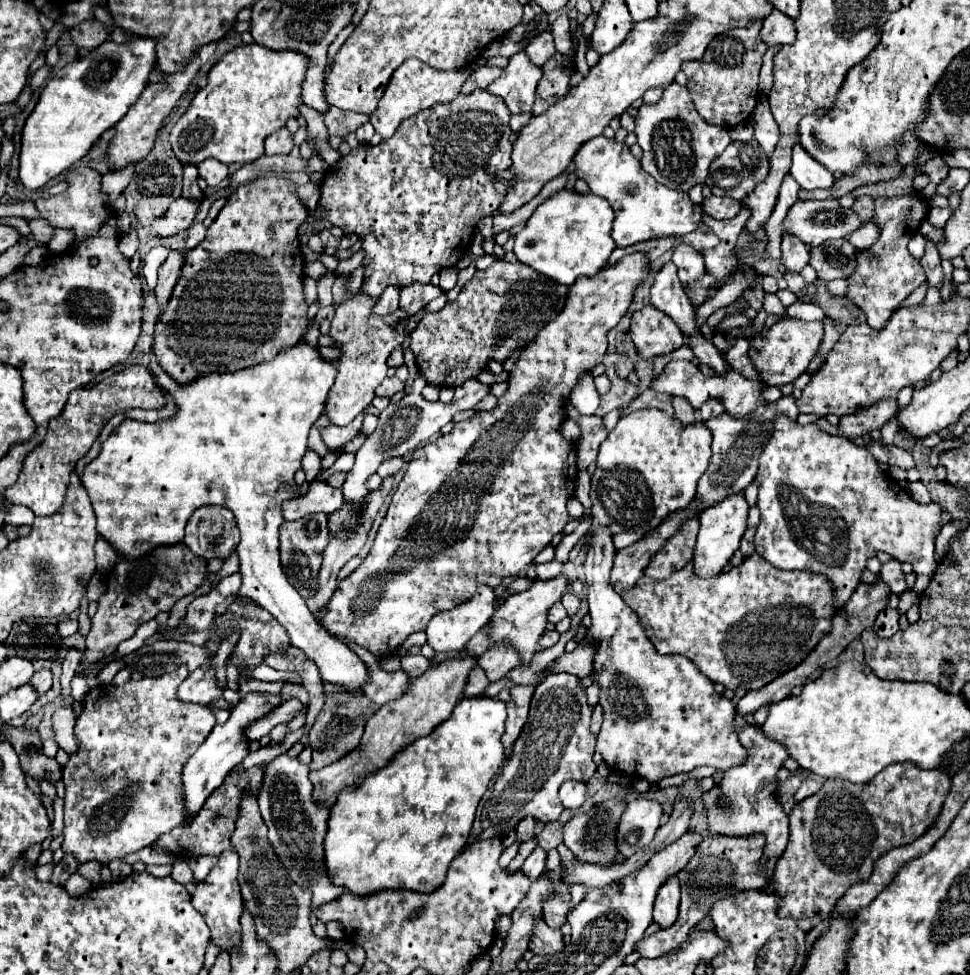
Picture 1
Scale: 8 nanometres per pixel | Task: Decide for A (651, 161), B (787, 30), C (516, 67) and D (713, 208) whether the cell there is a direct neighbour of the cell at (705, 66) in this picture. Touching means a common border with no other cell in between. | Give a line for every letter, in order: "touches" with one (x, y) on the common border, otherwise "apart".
A: touches (699, 112)
B: touches (759, 35)
C: apart
D: apart

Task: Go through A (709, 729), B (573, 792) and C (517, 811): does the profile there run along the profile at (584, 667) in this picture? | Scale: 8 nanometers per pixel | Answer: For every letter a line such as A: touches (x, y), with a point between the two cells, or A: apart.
A: touches (593, 656)
B: apart
C: touches (561, 672)

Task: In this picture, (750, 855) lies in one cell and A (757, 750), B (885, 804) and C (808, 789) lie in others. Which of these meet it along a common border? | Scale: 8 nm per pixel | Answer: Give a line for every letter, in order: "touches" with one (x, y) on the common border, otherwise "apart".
A: touches (747, 836)
B: touches (774, 869)
C: apart

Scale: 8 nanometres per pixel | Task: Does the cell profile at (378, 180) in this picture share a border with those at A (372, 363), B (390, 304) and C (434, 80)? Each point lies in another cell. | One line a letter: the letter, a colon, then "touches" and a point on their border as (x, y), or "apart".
A: touches (367, 294)
B: touches (388, 287)
C: touches (419, 112)

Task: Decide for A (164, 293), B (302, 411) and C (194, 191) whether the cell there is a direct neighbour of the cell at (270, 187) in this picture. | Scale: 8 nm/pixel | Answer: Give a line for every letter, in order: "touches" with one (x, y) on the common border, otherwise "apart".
A: touches (174, 285)
B: touches (225, 372)
C: apart

